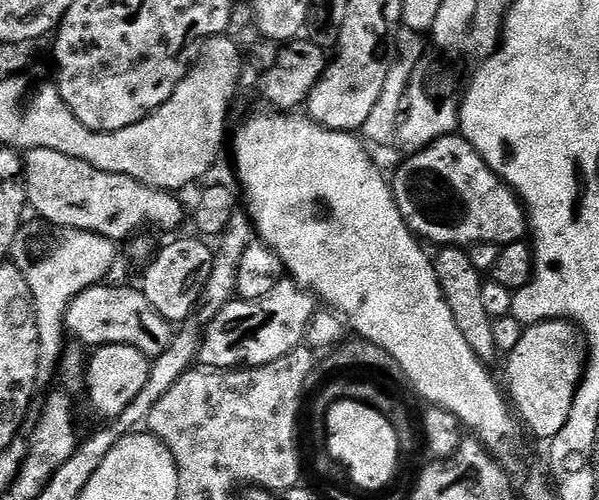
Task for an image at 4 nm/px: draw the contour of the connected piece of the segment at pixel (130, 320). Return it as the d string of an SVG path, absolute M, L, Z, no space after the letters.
M102 282L83 290L71 302L65 315L65 331L73 336L78 345L90 344L96 350L108 344L135 346L144 356L156 358L171 346L174 325L154 310L151 302L142 294L140 287L116 288L110 282Z

